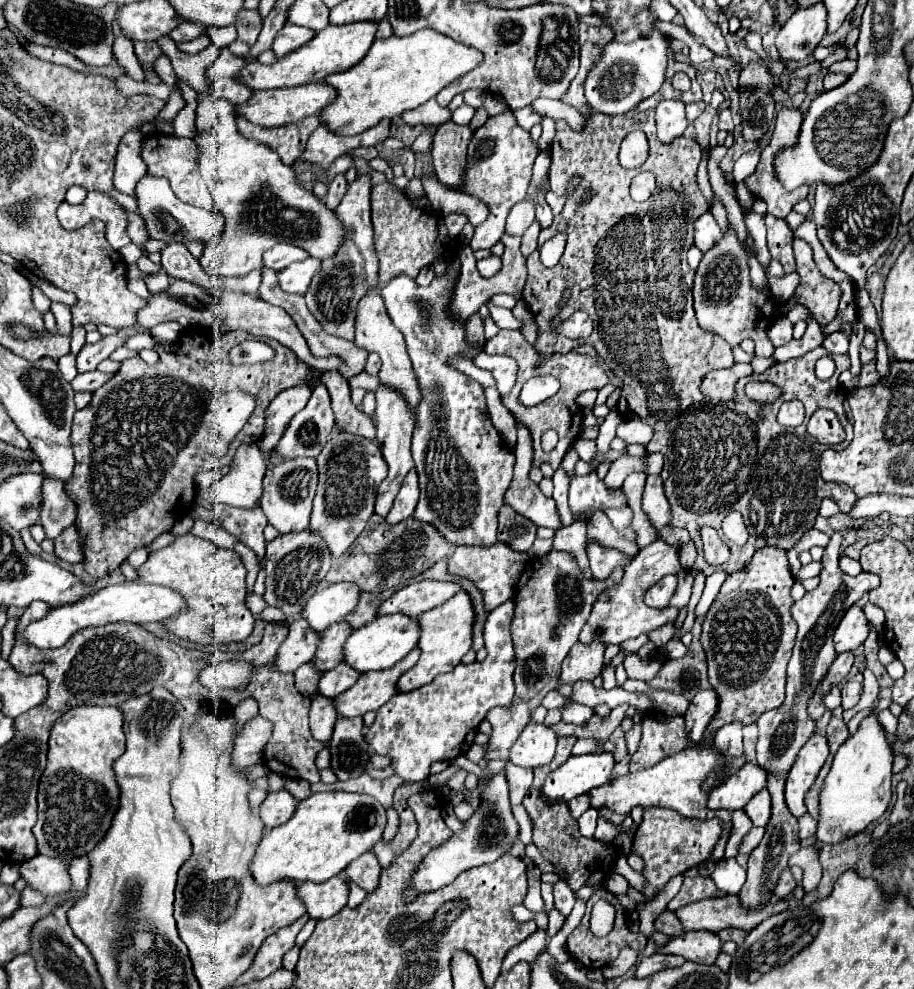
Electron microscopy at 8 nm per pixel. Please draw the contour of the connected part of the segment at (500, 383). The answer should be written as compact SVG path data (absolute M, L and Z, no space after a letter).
M481 352L481 358L475 358L475 364L479 368L489 370L495 380L497 380L497 390L501 396L507 396L511 392L511 388L515 386L515 378L517 378L517 364L513 358L509 356L489 356L485 352Z

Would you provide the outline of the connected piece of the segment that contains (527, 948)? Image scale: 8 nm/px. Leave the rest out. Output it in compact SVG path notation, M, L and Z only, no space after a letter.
M538 928L527 940L523 940L521 944L513 946L507 952L507 956L505 956L505 960L502 962L501 972L509 971L521 960L527 960L527 962L533 964L543 954L545 948L547 948L546 930Z

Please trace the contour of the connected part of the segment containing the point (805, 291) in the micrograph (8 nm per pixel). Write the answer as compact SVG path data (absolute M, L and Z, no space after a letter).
M795 240L795 260L797 274L801 276L801 284L797 286L795 294L799 302L807 306L818 324L824 328L837 316L841 288L817 270L811 246L805 240Z

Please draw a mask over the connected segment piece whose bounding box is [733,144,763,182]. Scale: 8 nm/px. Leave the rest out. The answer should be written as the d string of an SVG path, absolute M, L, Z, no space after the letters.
M757 144L755 148L751 148L749 152L745 152L737 162L735 162L735 168L733 168L733 180L735 182L741 182L743 178L747 178L749 174L755 172L755 166L759 164L759 158L761 158L761 144Z

